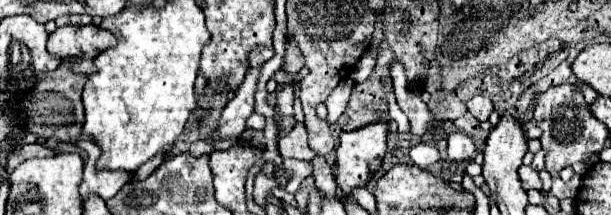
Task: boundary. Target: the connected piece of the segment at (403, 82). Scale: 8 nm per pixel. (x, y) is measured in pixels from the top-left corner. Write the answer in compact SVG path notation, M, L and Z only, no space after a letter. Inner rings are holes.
M394 59L390 63L390 75L392 75L392 83L394 83L394 93L396 93L396 101L400 105L400 109L406 113L406 117L410 119L410 131L414 135L424 135L424 131L428 129L432 115L426 107L426 103L422 101L420 93L414 91L414 87L410 85L408 77L406 77L406 69L404 65L400 65L398 59Z

